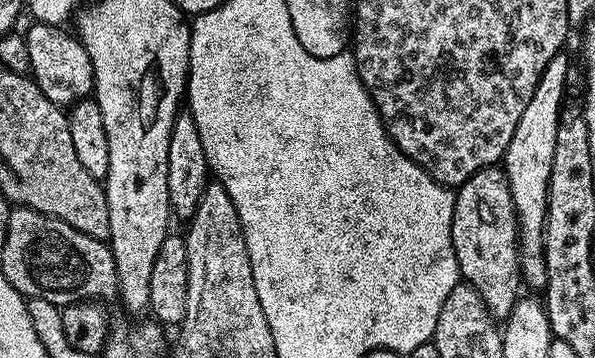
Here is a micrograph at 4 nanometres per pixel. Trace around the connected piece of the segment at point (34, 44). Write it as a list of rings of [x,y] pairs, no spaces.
[[[30,22],[29,31],[24,32],[27,54],[31,56],[31,78],[52,103],[65,109],[81,99],[93,95],[93,70],[91,57],[83,49],[80,39],[72,30],[64,31],[64,26],[55,23]]]

